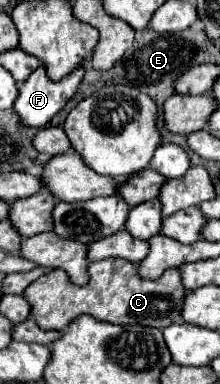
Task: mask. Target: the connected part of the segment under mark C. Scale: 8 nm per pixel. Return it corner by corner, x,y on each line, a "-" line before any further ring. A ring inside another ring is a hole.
104,259
90,263
90,283
80,287
72,285
68,275
60,269
54,269
32,283
24,297
32,305
32,317
42,329
62,331
78,315
92,315
100,321
130,325
142,323
146,327
164,329
172,323
180,323
180,307
184,305
186,289
180,279
180,269
168,269
160,279
140,279
136,275
136,265
126,259

